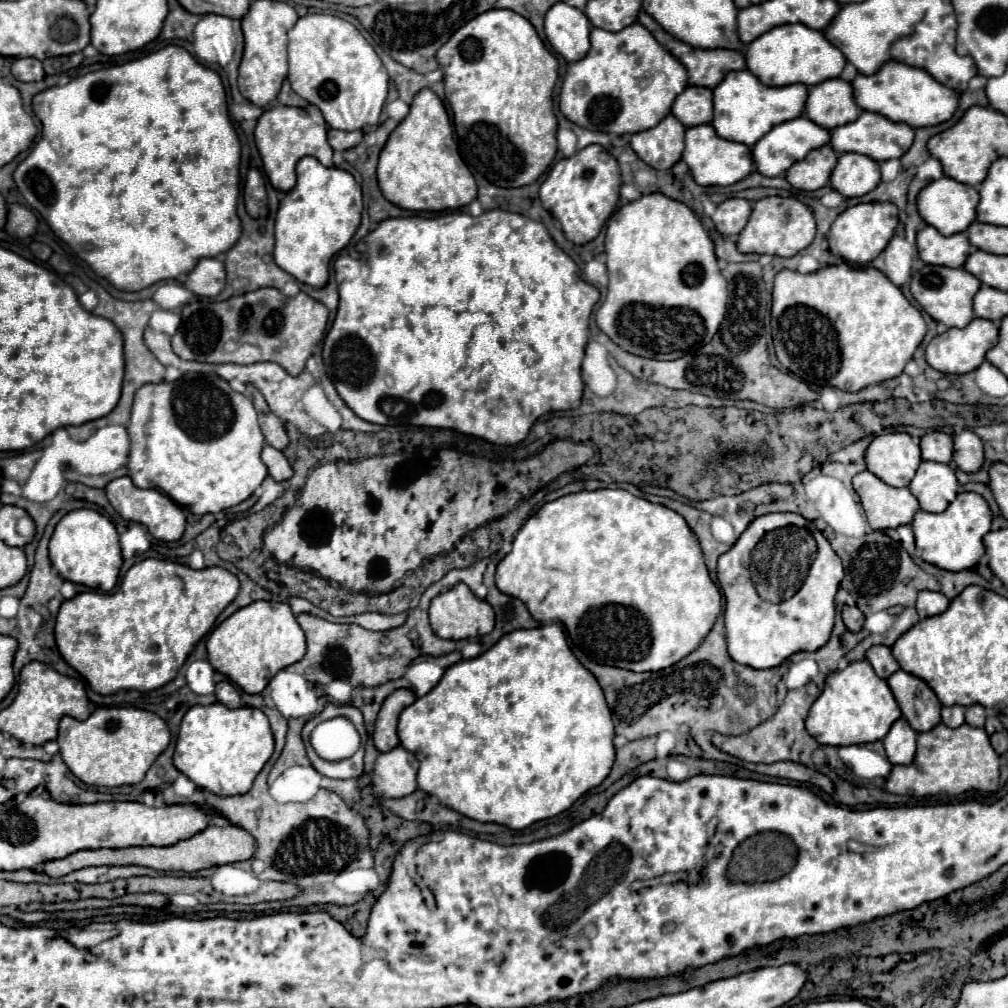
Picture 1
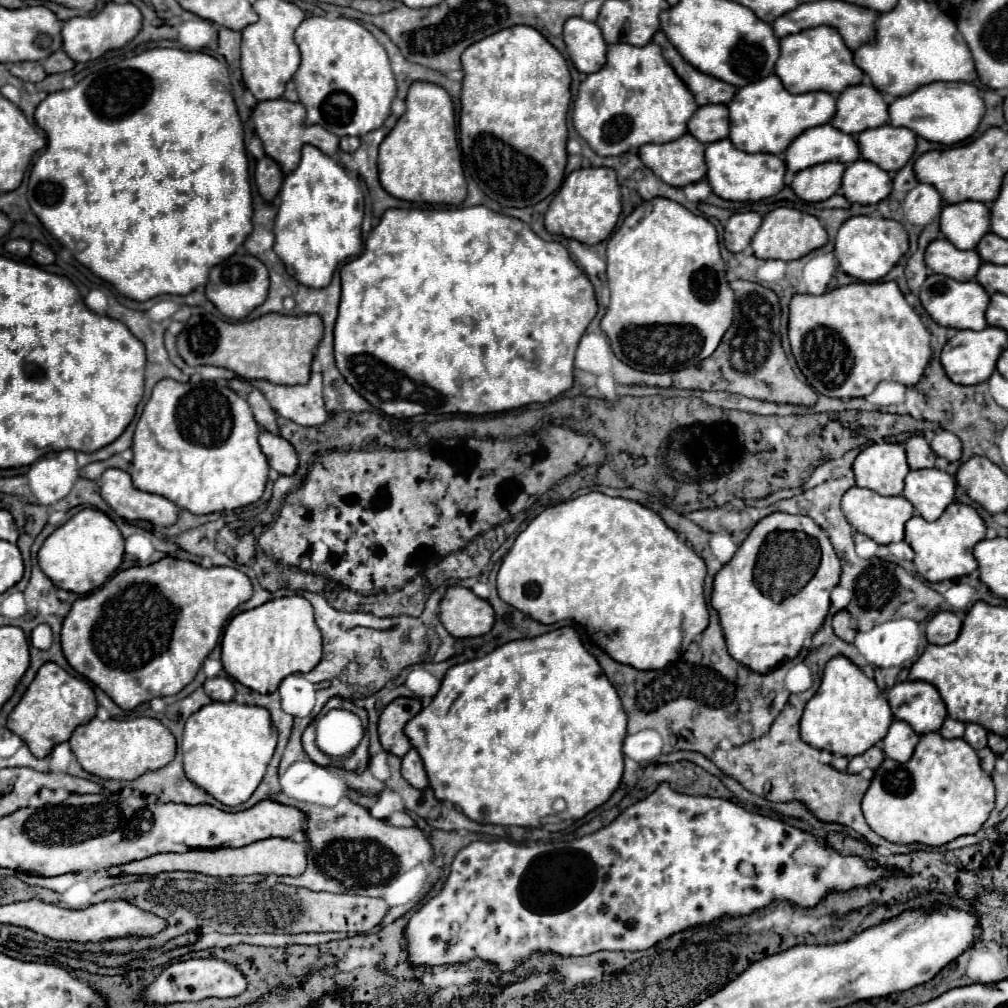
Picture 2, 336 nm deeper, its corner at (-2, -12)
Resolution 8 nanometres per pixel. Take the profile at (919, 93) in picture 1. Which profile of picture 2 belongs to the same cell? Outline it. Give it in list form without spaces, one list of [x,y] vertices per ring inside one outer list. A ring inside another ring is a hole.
[[[932,82],[926,86],[920,86],[916,92],[908,96],[896,98],[890,108],[890,124],[910,128],[914,134],[922,136],[924,140],[954,146],[958,142],[964,142],[970,138],[982,116],[984,116],[984,102],[980,98],[980,92],[974,84],[966,82]]]

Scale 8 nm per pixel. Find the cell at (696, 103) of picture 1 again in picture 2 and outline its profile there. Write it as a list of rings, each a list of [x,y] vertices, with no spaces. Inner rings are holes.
[[[706,104],[700,106],[694,116],[688,122],[688,132],[704,142],[716,142],[716,140],[724,140],[728,136],[728,108],[724,104]]]

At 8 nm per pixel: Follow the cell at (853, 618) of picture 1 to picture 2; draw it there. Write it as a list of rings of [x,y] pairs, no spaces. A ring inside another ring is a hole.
[[[840,610],[840,612],[834,614],[832,626],[834,626],[836,636],[842,638],[844,642],[852,642],[856,638],[856,634],[858,634],[858,624],[846,610]]]

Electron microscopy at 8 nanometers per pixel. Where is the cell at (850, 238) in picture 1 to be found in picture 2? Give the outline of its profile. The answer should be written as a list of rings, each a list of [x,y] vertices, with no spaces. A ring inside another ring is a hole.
[[[854,216],[842,224],[838,230],[838,244],[834,246],[834,256],[837,259],[837,270],[862,280],[876,282],[884,278],[892,266],[900,260],[908,250],[908,234],[904,226],[890,218],[872,218],[872,216]]]

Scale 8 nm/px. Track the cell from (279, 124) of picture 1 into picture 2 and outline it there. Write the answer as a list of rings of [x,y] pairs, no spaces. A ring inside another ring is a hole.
[[[284,98],[258,102],[258,106],[256,106],[254,112],[252,112],[254,126],[256,126],[256,134],[258,134],[258,138],[260,138],[262,144],[264,144],[266,156],[270,156],[272,160],[276,160],[284,174],[290,174],[290,172],[298,166],[298,162],[300,162],[300,150],[302,150],[302,146],[306,146],[306,144],[316,146],[316,148],[322,150],[326,156],[334,156],[334,154],[340,150],[340,146],[338,146],[340,140],[336,140],[338,136],[326,132],[320,124],[306,126],[306,124],[304,124],[304,116],[306,116],[306,108],[304,108],[302,104],[298,104],[298,102],[288,102],[288,100],[284,100]]]

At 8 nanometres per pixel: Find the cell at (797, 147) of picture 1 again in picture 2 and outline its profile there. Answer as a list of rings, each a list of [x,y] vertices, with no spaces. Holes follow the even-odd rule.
[[[830,124],[814,126],[802,132],[784,152],[786,168],[792,172],[800,172],[802,168],[810,168],[826,160],[854,162],[858,158],[860,152],[856,138],[830,128]]]

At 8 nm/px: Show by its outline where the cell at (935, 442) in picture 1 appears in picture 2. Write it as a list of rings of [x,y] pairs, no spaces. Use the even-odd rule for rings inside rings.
[[[912,436],[906,442],[906,454],[908,454],[908,466],[912,470],[922,468],[934,468],[936,466],[936,454],[932,452],[928,440],[924,436]]]

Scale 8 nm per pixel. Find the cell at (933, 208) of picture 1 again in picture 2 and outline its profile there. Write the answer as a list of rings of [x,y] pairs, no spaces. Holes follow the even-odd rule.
[[[982,202],[946,204],[940,214],[940,230],[956,248],[972,250],[990,230],[990,210]]]

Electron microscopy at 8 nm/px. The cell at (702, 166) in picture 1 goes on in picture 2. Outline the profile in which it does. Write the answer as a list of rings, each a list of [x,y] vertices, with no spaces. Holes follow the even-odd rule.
[[[728,138],[712,142],[706,146],[706,180],[712,186],[712,192],[724,200],[746,202],[746,200],[762,200],[778,194],[784,186],[786,164],[780,156],[774,154],[748,154],[736,150]]]

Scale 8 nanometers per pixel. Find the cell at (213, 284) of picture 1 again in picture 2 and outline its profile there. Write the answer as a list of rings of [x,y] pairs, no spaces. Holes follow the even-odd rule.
[[[236,252],[226,262],[210,270],[210,278],[206,284],[206,298],[228,318],[240,320],[248,316],[256,306],[264,302],[266,294],[268,294],[268,270],[258,258],[250,254]]]

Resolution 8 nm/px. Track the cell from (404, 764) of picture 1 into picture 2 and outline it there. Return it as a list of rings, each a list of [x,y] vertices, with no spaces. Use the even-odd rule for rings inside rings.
[[[412,748],[404,758],[402,758],[402,776],[412,788],[428,788],[428,776],[424,770],[424,764],[420,760],[420,754]]]

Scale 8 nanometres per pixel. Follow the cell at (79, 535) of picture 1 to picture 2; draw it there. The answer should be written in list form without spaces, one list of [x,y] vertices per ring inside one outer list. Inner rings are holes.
[[[84,508],[46,538],[38,552],[38,564],[58,588],[76,594],[88,594],[100,588],[118,570],[122,556],[124,538],[118,526],[104,512]]]

